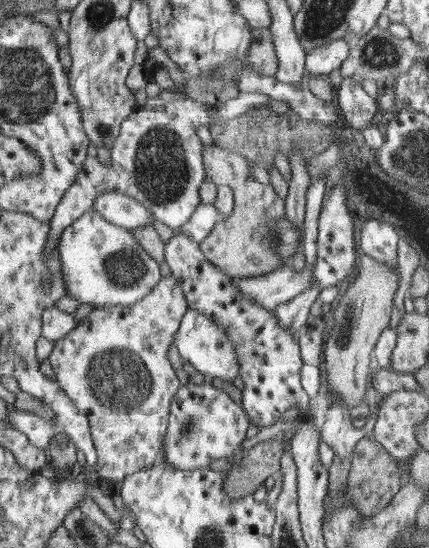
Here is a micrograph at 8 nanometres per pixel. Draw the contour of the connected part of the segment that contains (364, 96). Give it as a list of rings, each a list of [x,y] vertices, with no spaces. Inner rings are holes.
[[[343,79],[337,91],[337,105],[341,111],[339,127],[347,126],[356,130],[365,129],[376,117],[377,98],[370,97],[357,79]]]

